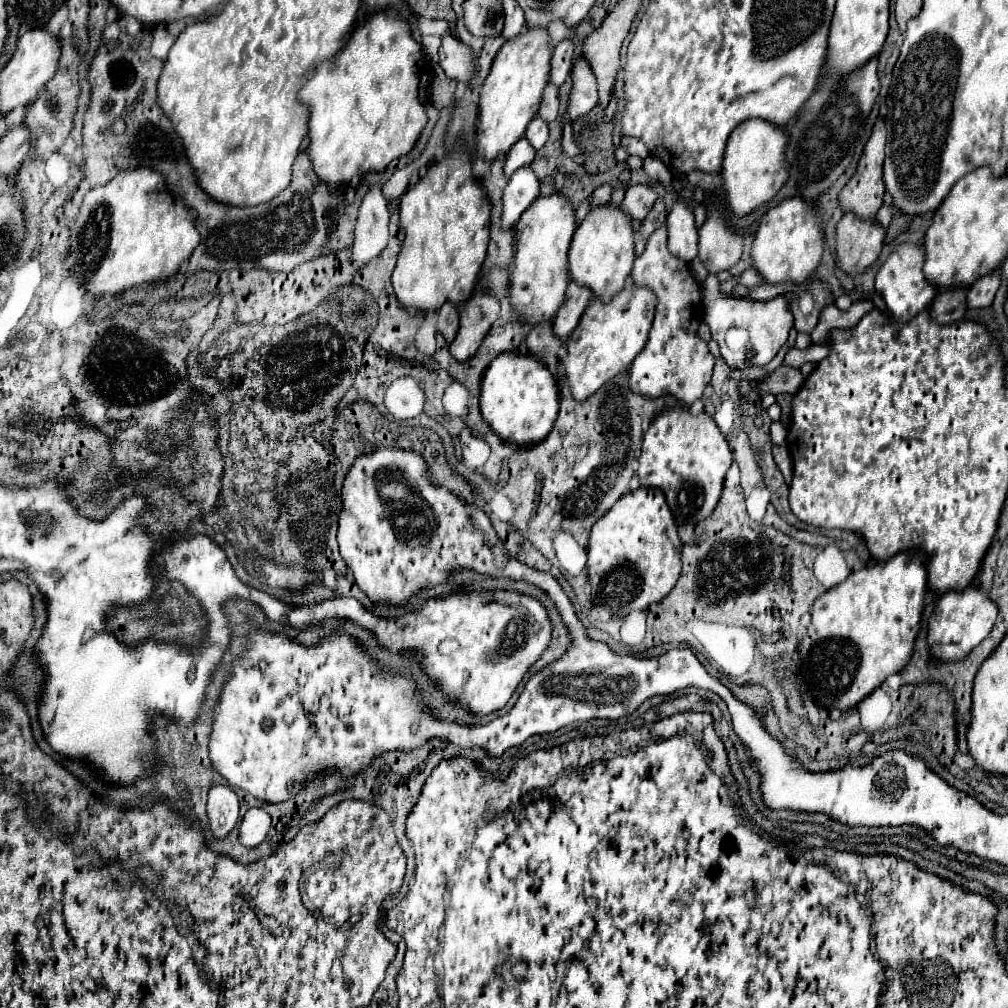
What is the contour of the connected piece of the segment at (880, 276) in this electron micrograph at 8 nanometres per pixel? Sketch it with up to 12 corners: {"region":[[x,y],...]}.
{"region":[[900,244],[876,274],[876,292],[902,324],[926,310],[924,250]]}

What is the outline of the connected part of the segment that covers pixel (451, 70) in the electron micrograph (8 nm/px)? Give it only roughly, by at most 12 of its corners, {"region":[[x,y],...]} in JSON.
{"region":[[452,34],[442,36],[438,54],[448,78],[468,86],[476,70],[472,54]]}

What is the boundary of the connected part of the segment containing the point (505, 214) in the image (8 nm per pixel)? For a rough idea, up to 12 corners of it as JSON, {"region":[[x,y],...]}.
{"region":[[520,168],[502,194],[502,228],[514,228],[540,196],[532,168]]}

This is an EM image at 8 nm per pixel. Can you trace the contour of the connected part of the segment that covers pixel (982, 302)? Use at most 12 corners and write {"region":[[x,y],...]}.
{"region":[[996,272],[970,286],[968,308],[992,306],[1000,276]]}

